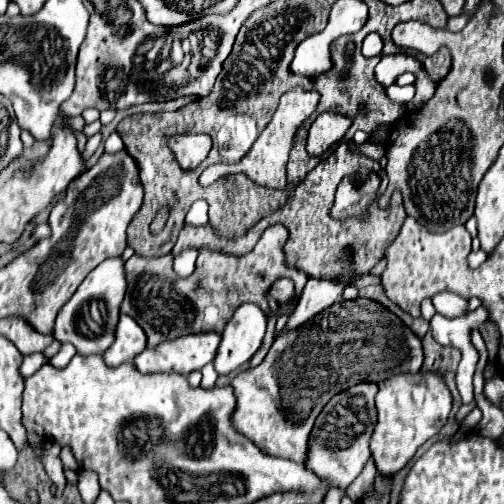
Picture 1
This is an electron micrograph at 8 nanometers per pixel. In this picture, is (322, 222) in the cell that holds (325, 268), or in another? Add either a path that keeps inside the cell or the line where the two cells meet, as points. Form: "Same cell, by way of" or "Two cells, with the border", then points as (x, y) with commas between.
Same cell, by way of (307, 243)

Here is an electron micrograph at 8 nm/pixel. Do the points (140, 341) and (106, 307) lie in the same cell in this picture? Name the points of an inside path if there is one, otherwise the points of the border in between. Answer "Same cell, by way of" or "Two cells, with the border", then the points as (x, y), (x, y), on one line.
Two cells, with the border (103, 355), (108, 351), (108, 348), (110, 348), (110, 346), (112, 346), (112, 344), (114, 343), (116, 328), (121, 314)

